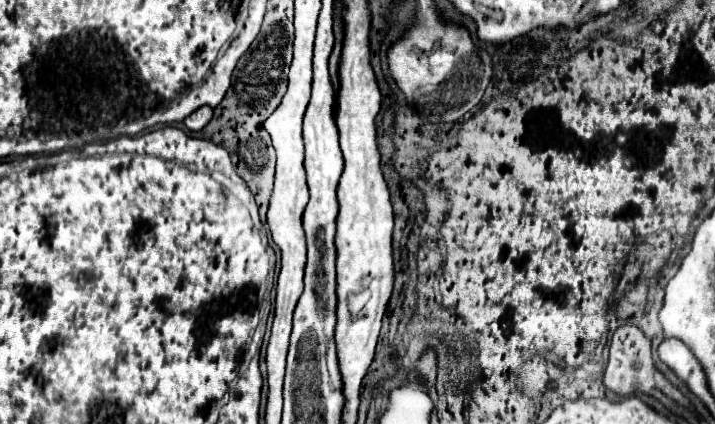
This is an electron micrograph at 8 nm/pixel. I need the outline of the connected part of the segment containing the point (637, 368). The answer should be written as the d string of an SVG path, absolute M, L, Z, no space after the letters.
M622 325L614 331L612 345L610 345L610 361L604 371L604 383L608 389L616 391L618 395L640 395L650 393L652 389L662 389L666 385L666 377L660 375L660 371L654 365L652 357L652 339L636 325Z

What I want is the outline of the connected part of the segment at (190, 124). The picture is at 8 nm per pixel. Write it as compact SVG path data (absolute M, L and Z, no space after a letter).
M200 107L200 109L196 109L192 115L188 115L186 119L184 119L184 125L190 129L190 131L200 131L208 121L212 119L212 107Z

